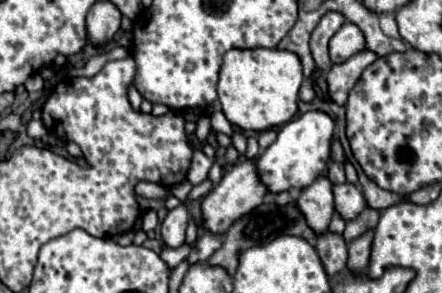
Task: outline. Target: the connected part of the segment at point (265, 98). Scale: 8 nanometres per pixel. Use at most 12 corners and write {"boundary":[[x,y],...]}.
{"boundary":[[231,49],[217,95],[243,131],[297,113],[301,61],[287,49]]}

